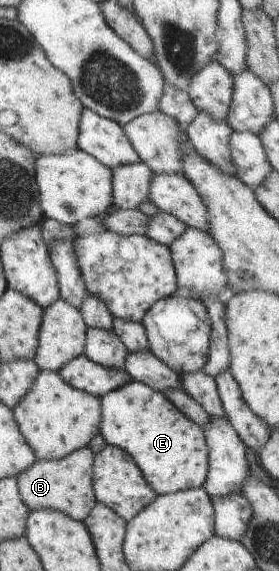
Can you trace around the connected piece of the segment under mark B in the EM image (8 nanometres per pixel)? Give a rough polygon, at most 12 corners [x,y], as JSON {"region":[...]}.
{"region":[[89,447],[17,475],[29,511],[83,522],[96,505]]}

